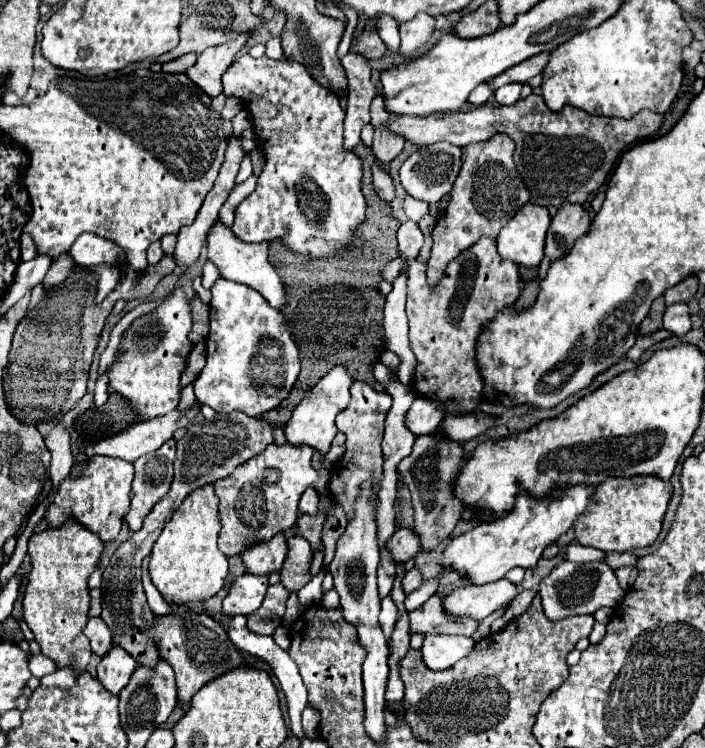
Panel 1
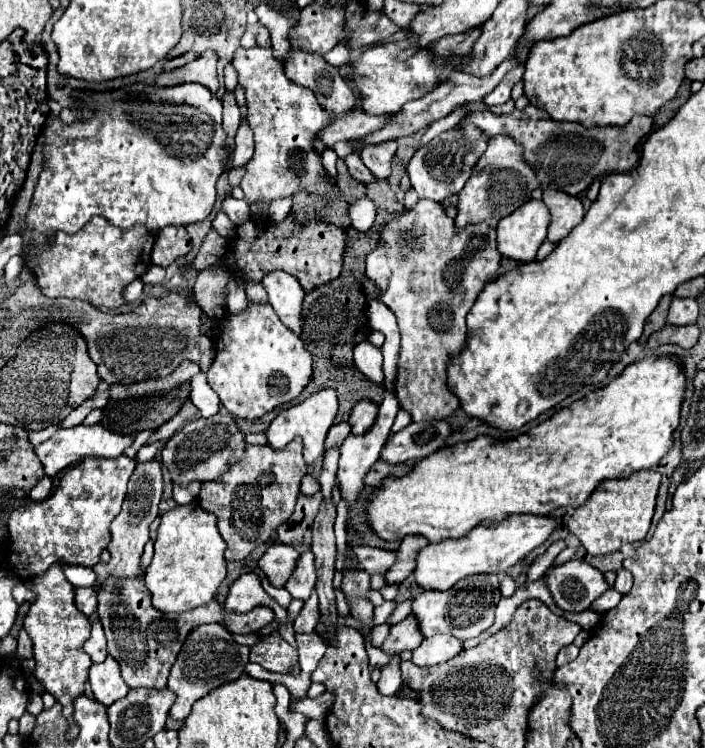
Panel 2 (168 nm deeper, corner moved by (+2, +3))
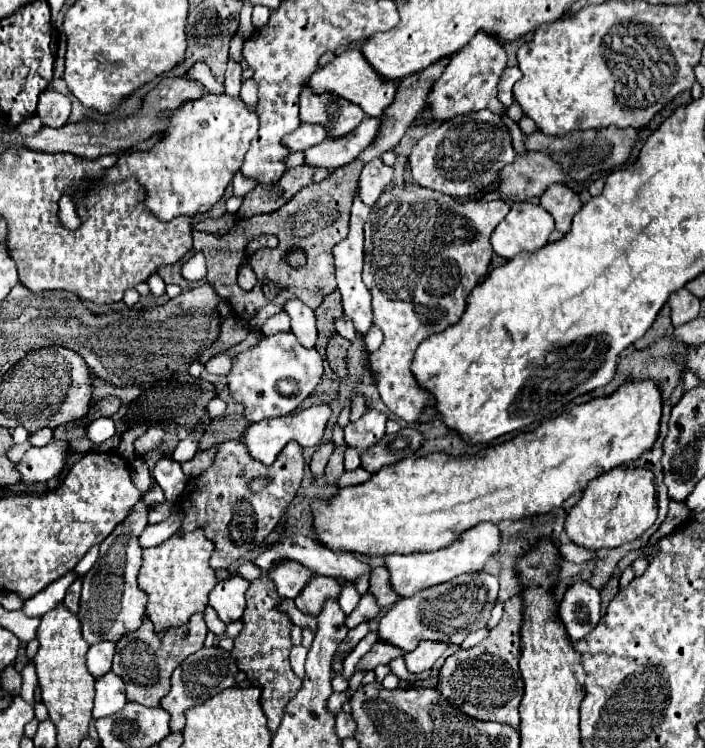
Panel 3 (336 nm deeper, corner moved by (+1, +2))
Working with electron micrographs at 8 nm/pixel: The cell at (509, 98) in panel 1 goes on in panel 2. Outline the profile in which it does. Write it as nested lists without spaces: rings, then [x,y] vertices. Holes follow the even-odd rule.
[[[515,67],[511,73],[507,73],[507,77],[503,77],[503,81],[483,99],[489,107],[491,105],[501,105],[501,103],[505,103],[509,97],[511,97],[511,89],[513,89],[513,85],[517,83],[517,81],[521,81],[521,77],[523,77],[523,67]]]

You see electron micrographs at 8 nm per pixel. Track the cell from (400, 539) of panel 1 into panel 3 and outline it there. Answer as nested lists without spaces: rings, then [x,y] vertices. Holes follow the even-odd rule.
[[[290,536],[290,538],[282,538],[280,542],[276,542],[274,546],[270,546],[268,550],[264,550],[256,560],[252,560],[262,572],[268,572],[268,570],[272,570],[278,562],[286,562],[286,560],[292,560],[292,562],[298,562],[298,564],[302,564],[302,566],[306,566],[306,568],[310,568],[310,570],[314,570],[316,574],[320,574],[320,576],[332,576],[332,578],[338,578],[338,576],[344,576],[346,580],[354,580],[354,578],[358,578],[360,574],[364,574],[364,572],[370,572],[370,568],[366,566],[366,564],[362,564],[362,562],[358,562],[352,554],[336,554],[336,552],[332,552],[332,550],[328,550],[326,546],[320,546],[318,542],[314,542],[312,538],[308,538],[308,536]]]

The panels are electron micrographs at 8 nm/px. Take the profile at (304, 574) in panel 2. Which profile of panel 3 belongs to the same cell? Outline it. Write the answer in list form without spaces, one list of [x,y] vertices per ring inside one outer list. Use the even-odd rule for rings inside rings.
[[[316,576],[312,578],[312,582],[308,582],[308,586],[304,588],[304,594],[300,594],[300,598],[296,598],[294,604],[300,612],[318,616],[324,604],[328,600],[338,600],[338,596],[340,596],[340,584],[336,578]]]

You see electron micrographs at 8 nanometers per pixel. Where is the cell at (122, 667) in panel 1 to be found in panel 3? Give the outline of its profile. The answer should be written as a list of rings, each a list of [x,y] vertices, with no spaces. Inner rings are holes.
[[[108,672],[102,678],[96,678],[96,696],[94,696],[94,718],[110,716],[122,710],[126,704],[124,682],[114,674]]]

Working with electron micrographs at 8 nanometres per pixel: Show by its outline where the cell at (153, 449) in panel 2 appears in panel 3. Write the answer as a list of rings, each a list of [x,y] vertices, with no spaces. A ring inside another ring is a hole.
[[[134,460],[132,462],[132,476],[134,476],[134,486],[144,494],[150,488],[150,470],[144,460]]]

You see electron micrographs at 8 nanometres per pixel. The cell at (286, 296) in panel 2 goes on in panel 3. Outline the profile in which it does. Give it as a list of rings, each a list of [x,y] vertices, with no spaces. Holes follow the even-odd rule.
[[[292,298],[286,302],[286,312],[292,318],[292,332],[294,336],[306,346],[306,348],[314,348],[316,344],[316,316],[314,310],[308,308],[304,302],[300,302],[298,298]]]

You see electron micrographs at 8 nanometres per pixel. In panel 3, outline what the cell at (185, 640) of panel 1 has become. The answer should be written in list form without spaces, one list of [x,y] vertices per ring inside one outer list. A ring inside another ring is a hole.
[[[216,646],[210,648],[202,648],[196,654],[192,654],[192,658],[186,658],[172,674],[172,688],[170,692],[162,698],[162,708],[166,712],[170,712],[170,730],[172,732],[182,732],[184,728],[184,712],[188,708],[194,708],[198,704],[202,704],[204,700],[216,696],[218,692],[234,686],[234,674],[238,672],[236,662],[232,662],[230,652],[224,652]]]

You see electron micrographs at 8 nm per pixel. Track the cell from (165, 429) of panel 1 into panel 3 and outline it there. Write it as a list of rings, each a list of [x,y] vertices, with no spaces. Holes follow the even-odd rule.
[[[52,440],[42,448],[30,448],[22,456],[22,460],[16,462],[20,480],[24,484],[34,484],[56,478],[62,472],[68,454],[70,454],[70,444],[64,440]]]

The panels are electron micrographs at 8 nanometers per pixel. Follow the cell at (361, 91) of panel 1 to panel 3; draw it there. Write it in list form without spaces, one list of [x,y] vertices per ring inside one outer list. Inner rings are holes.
[[[356,194],[354,204],[352,204],[352,216],[350,216],[350,232],[346,236],[346,240],[342,240],[340,244],[336,244],[332,248],[332,256],[336,262],[336,280],[338,280],[338,290],[342,294],[342,306],[344,306],[344,314],[348,314],[354,320],[354,326],[358,332],[366,334],[368,328],[372,326],[372,310],[370,310],[370,302],[372,296],[368,294],[368,288],[362,282],[362,264],[364,264],[364,220],[368,216],[370,208],[360,204],[360,198]]]

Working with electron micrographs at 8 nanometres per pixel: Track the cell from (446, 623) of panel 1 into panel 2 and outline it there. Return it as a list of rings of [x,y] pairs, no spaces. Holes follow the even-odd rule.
[[[409,615],[407,619],[391,627],[391,633],[381,645],[381,649],[387,655],[401,653],[401,651],[413,651],[421,641],[423,641],[423,633],[419,633],[419,621],[413,615]]]

